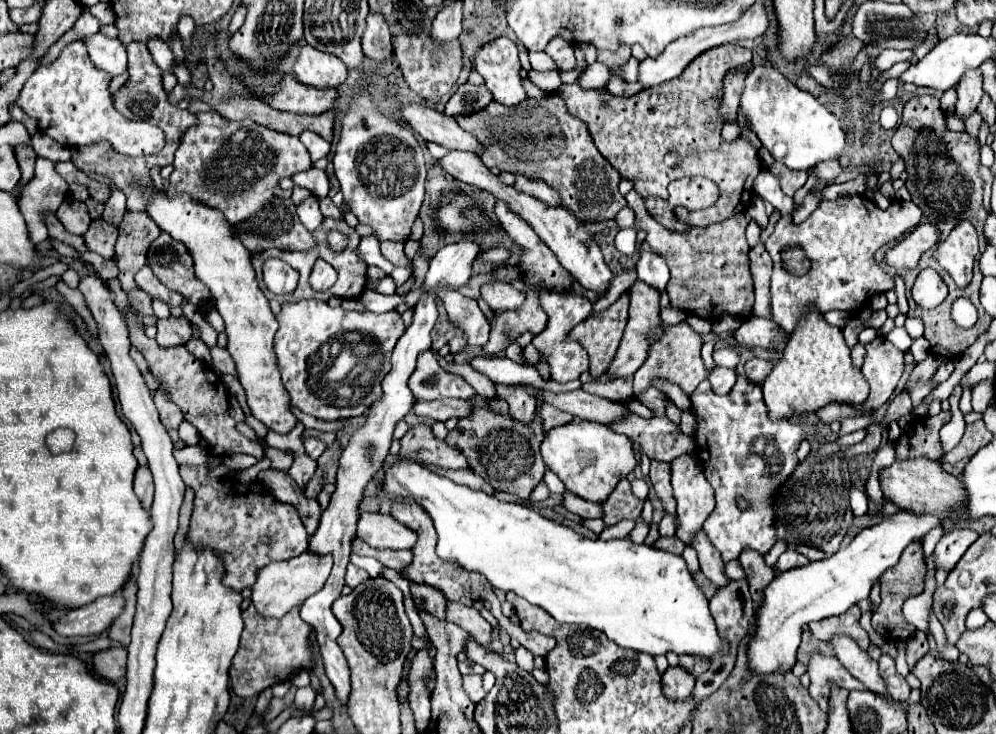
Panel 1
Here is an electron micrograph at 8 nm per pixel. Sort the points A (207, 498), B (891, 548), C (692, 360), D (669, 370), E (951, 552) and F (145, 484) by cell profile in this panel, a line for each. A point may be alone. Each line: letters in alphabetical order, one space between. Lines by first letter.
A
B
C D
E
F

